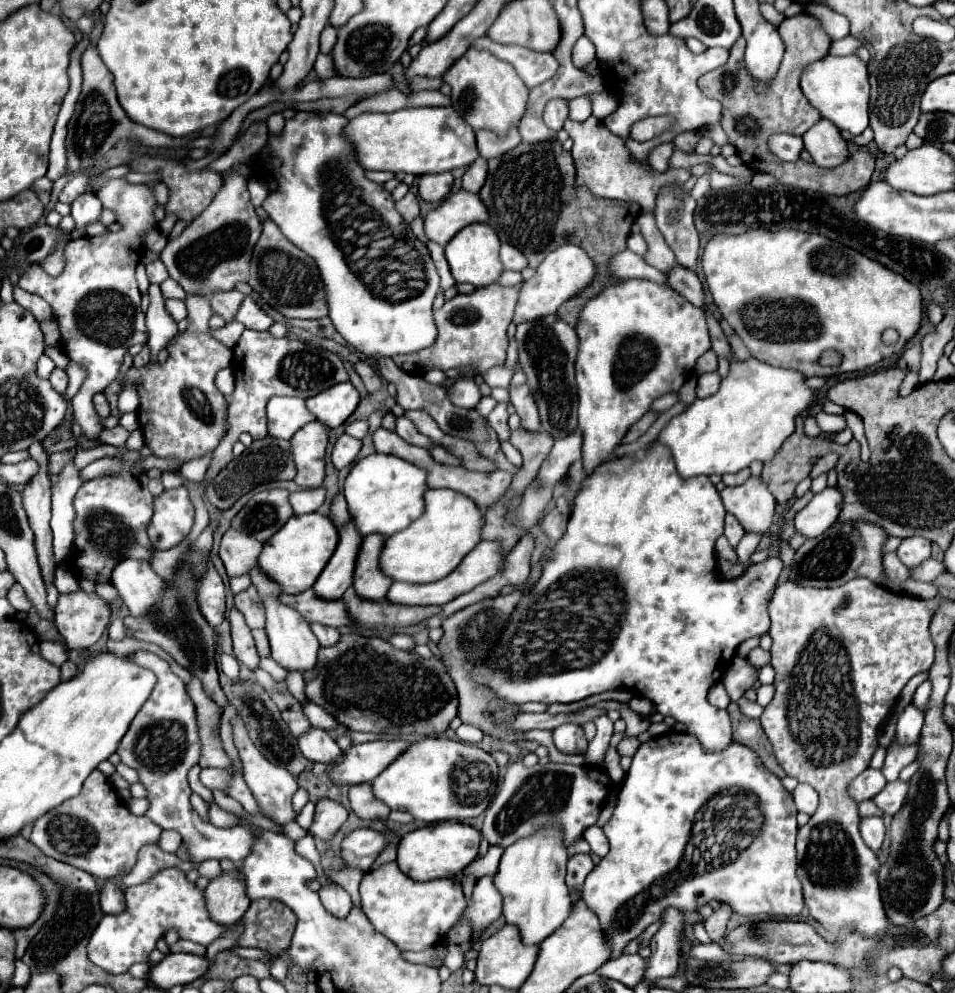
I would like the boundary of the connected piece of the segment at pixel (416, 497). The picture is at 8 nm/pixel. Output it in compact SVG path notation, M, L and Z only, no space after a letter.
M372 453L352 467L352 471L346 477L344 495L348 501L350 517L358 527L360 535L366 537L370 533L378 533L382 537L390 537L422 515L424 491L426 471L394 455Z

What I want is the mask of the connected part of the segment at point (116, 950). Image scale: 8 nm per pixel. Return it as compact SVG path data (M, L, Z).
M168 867L158 871L146 883L128 887L126 911L122 915L104 915L88 941L88 959L110 975L126 973L134 963L146 963L150 951L156 949L158 939L166 935L168 929L176 929L180 939L190 939L208 947L218 937L222 937L230 927L218 927L206 915L206 903L202 903L202 891L196 883L188 881L186 873L178 867Z

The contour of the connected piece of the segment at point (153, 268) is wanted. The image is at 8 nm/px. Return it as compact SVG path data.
M160 259L146 263L146 273L148 273L150 283L158 283L160 285L164 279L168 279L168 271L166 271L166 267L164 267L164 263Z

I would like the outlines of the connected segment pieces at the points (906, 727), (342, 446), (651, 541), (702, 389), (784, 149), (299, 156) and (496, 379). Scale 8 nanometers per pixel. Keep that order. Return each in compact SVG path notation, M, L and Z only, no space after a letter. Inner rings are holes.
M908 705L898 715L896 739L900 743L914 743L916 739L920 739L920 727L922 727L922 723L924 723L924 715L914 705Z
M346 433L340 435L336 439L336 443L334 443L334 449L332 449L332 463L334 463L334 467L336 469L342 469L348 463L352 463L354 457L358 455L360 447L362 447L362 441L360 439L354 439L354 437L346 435Z
M650 445L642 457L624 457L622 461L612 461L612 463L604 463L592 477L586 477L586 481L582 483L582 489L578 491L576 499L574 499L574 509L570 513L570 521L568 521L568 531L564 533L564 537L554 543L550 557L546 559L546 563L542 565L542 575L540 579L520 597L514 613L510 615L502 635L498 637L494 649L488 653L488 657L476 665L470 665L468 675L476 685L484 685L488 689L494 691L494 695L504 701L506 705L520 705L520 703L528 703L528 701L536 701L536 703L574 703L580 699L586 699L590 695L596 693L604 693L608 689L632 689L638 695L650 699L656 703L658 713L668 715L672 719L676 719L678 723L686 725L686 733L688 735L696 735L696 739L702 743L704 751L722 751L732 743L732 731L730 731L730 719L728 719L728 711L716 709L708 703L706 695L708 689L722 679L722 675L728 669L728 659L734 659L734 651L738 649L738 645L750 637L758 637L762 633L768 631L770 627L770 619L768 619L768 611L766 605L770 601L770 595L776 587L776 579L782 571L782 563L780 559L768 559L756 565L750 565L746 569L744 575L740 575L734 581L728 579L718 579L718 571L716 571L716 563L714 563L714 541L724 533L724 515L726 509L720 501L720 495L716 491L716 487L708 481L708 477L690 477L690 479L682 479L676 473L672 455L666 447L662 445ZM596 579L610 579L612 587L614 587L614 607L612 611L608 611L608 617L604 613L604 609L600 609L600 605L596 603L600 599L600 591L590 591L590 589L600 589L600 585L596 583Z
M716 371L700 375L700 377L698 377L696 395L698 395L700 399L702 399L702 397L710 397L710 395L714 395L714 393L718 391L718 387L720 387L720 381L722 381L722 377L720 377Z
M772 135L768 147L782 159L782 161L796 161L802 151L802 139L794 135Z
M298 111L296 117L286 121L280 137L268 139L270 159L258 167L258 175L268 183L270 197L262 205L282 233L310 255L322 275L328 295L328 317L336 331L366 357L394 357L422 351L438 339L432 319L432 303L440 291L440 277L426 245L404 225L394 209L390 193L364 177L362 167L350 151L350 143L342 139L342 129L348 119L336 113L306 113Z
M500 365L500 367L494 367L494 369L486 371L484 381L486 381L486 385L490 385L490 387L508 387L512 375L514 375L514 371L506 369L506 365Z

